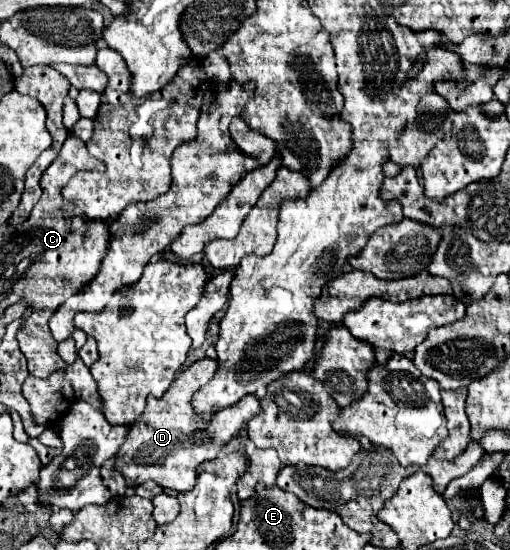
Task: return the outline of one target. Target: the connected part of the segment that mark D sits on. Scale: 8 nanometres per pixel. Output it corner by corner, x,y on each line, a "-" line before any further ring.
201,358
189,368
185,368
177,380
169,386
169,390
161,398
147,398
147,408
139,416
139,420
129,428
129,434
117,452
115,468
127,478
129,486
143,484
147,480
157,482
163,488
171,488
177,492
187,492
195,486
195,468
205,462
205,458
217,456
217,446
225,446
243,424
247,424
253,416
261,414
261,402
257,396
247,394
237,406
229,406
213,414
209,422
201,422
197,414
193,414
191,398
195,390
199,390
205,382
213,378
217,370
217,358

